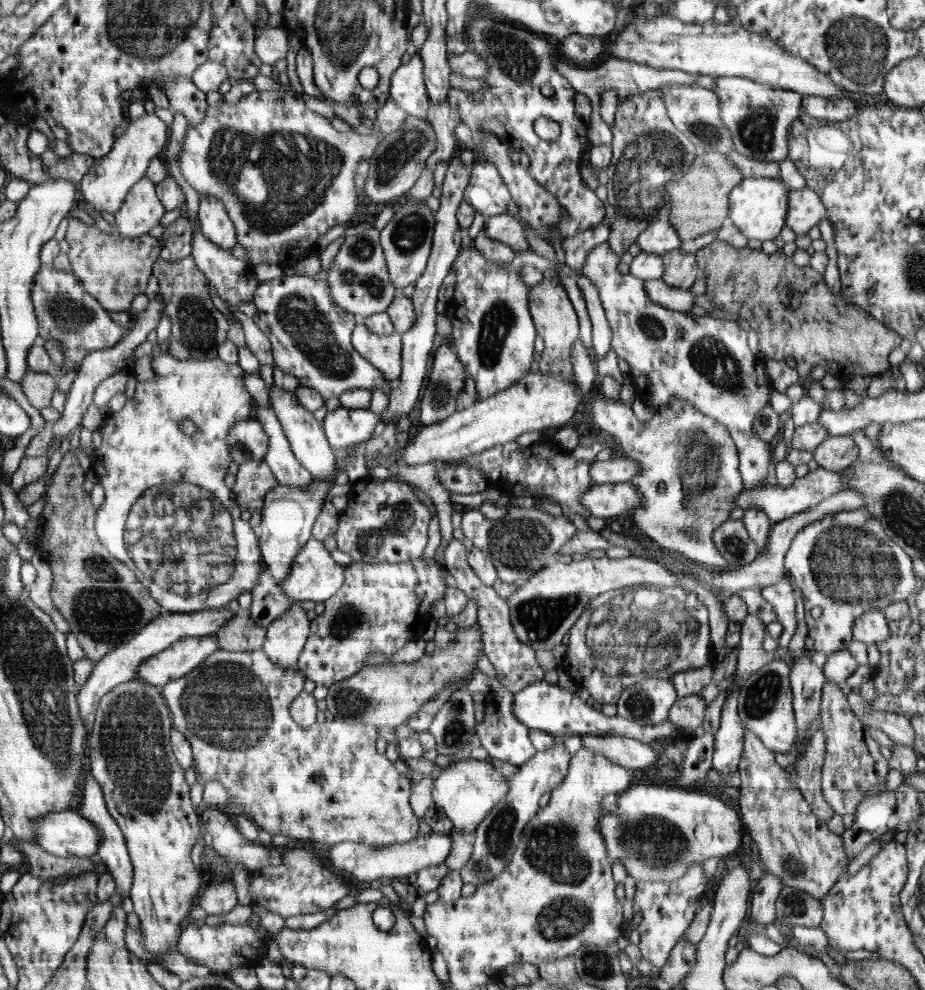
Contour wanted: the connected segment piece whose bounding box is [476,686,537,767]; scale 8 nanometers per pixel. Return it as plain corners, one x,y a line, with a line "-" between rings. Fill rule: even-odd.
500,686
498,692
486,697
486,715
476,726
477,736
491,758
508,762
514,767
520,767
528,762
537,750
531,743
529,728
512,714
512,696
513,693
510,690

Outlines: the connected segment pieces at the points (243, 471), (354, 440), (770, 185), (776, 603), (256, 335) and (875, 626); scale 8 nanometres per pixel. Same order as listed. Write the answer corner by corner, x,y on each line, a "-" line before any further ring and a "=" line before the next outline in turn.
245,460
231,483
242,514
251,522
252,528
258,530
266,494
279,484
275,473
264,460
=
339,406
336,410
327,411
322,428
329,445
337,448
349,448
367,442
374,437
380,428
381,414
370,409
350,409
=
767,177
743,178
731,191
729,221
746,236
748,240
775,240
787,226
788,210
790,209
790,188
782,178
768,179
=
784,578
782,581
766,586
762,589
761,595
773,607
776,612
776,621
782,624
782,636
778,638
780,647
788,647
797,629
796,619
796,598
789,581
=
227,304
227,307
240,321
245,334
247,347
256,356
259,363
273,365
272,345
266,333
254,322
252,317
248,317
245,313
241,312
238,306
234,308
234,306
=
868,611
868,614
860,615
853,623
853,640
864,642
867,646
878,646
890,637
888,622
883,611

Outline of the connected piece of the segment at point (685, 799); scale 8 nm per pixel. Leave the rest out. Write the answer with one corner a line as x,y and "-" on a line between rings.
638,782
617,795
616,806
613,813
604,811
599,816
600,832
611,864
619,860
636,884
641,880
679,880
693,862
702,864
716,856
723,859
742,848
744,827
725,797

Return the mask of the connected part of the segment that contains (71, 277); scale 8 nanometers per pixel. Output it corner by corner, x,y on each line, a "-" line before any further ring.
42,265
32,284
32,303
40,322
40,343
52,337
62,343
65,354
64,370
76,368
86,356
95,350
103,350
119,344
130,324
119,326
108,311
88,294
79,276
73,272
58,272
52,265

